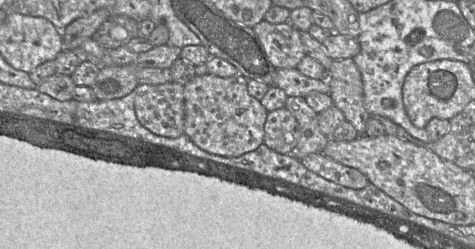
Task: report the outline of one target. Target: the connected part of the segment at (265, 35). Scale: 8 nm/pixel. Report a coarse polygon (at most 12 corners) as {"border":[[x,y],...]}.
{"border":[[262,20],[252,29],[277,70],[297,68],[307,55],[289,22]]}

